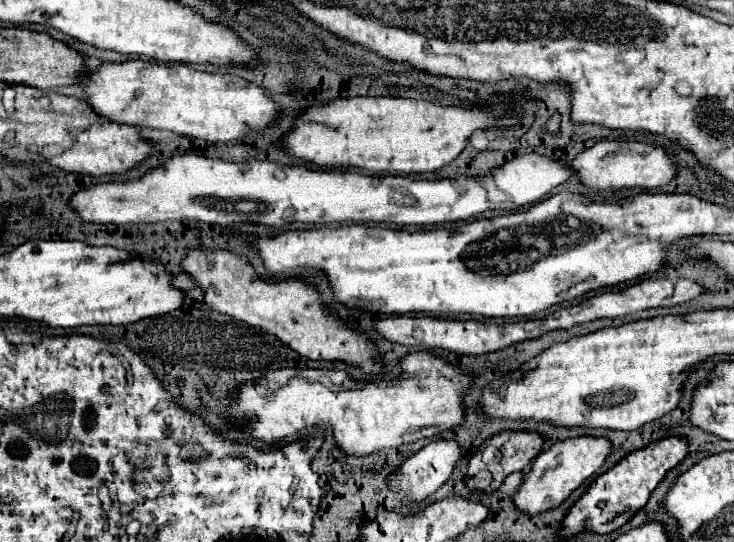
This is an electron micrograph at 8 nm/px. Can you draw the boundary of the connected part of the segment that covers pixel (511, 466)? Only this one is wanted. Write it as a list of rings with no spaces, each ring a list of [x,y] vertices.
[[[505,430],[491,436],[471,456],[467,484],[475,488],[473,474],[477,474],[479,470],[487,470],[491,472],[491,488],[499,488],[511,472],[523,470],[525,466],[531,464],[529,462],[531,442],[533,442],[533,458],[535,458],[545,442],[541,434],[527,432],[527,430]]]

